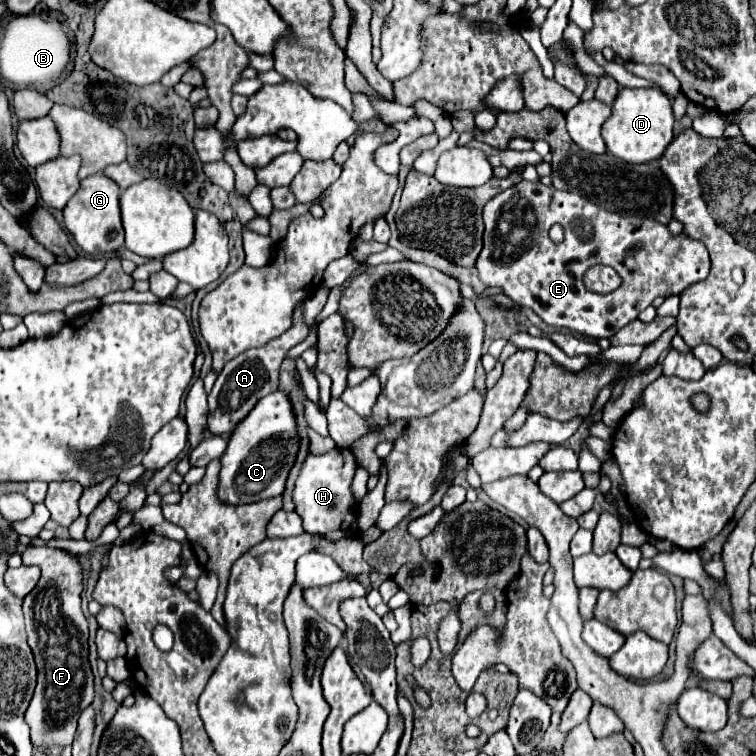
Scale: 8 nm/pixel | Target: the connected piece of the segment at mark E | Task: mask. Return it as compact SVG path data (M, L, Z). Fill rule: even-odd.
M520 181L508 187L506 191L492 197L484 205L482 215L484 215L484 225L486 225L484 249L476 261L480 279L488 287L504 289L504 295L508 295L514 303L532 307L544 319L544 323L572 329L580 333L582 337L590 337L590 339L608 337L610 339L624 325L634 321L638 313L644 311L656 297L680 295L684 289L688 289L688 285L694 285L696 281L704 281L704 277L708 277L710 257L702 241L688 237L684 231L678 235L672 235L666 225L652 221L648 217L610 213L594 205L592 201L580 197L578 193L558 191L542 183ZM554 223L564 227L562 243L554 243L548 237L548 231ZM594 265L608 265L616 269L618 275L622 277L620 289L606 293L606 295L588 291L584 287L582 277L586 269Z

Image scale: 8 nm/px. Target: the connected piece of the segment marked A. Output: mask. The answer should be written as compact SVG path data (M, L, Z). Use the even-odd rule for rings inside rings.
M302 305L296 307L294 313L294 327L290 331L286 331L282 337L270 341L268 345L264 345L262 349L250 349L240 353L238 357L234 357L232 361L228 361L228 365L220 371L212 393L208 395L208 403L210 403L210 413L208 413L208 427L212 435L232 435L236 425L254 409L254 405L268 393L278 389L278 373L280 373L280 365L286 357L286 353L302 343L308 335L308 327L304 323L302 317Z

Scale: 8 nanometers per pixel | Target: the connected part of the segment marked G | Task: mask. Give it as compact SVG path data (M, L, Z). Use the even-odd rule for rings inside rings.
M92 175L80 181L78 193L64 209L64 225L90 257L106 257L124 247L124 229L120 221L120 187L106 175Z

